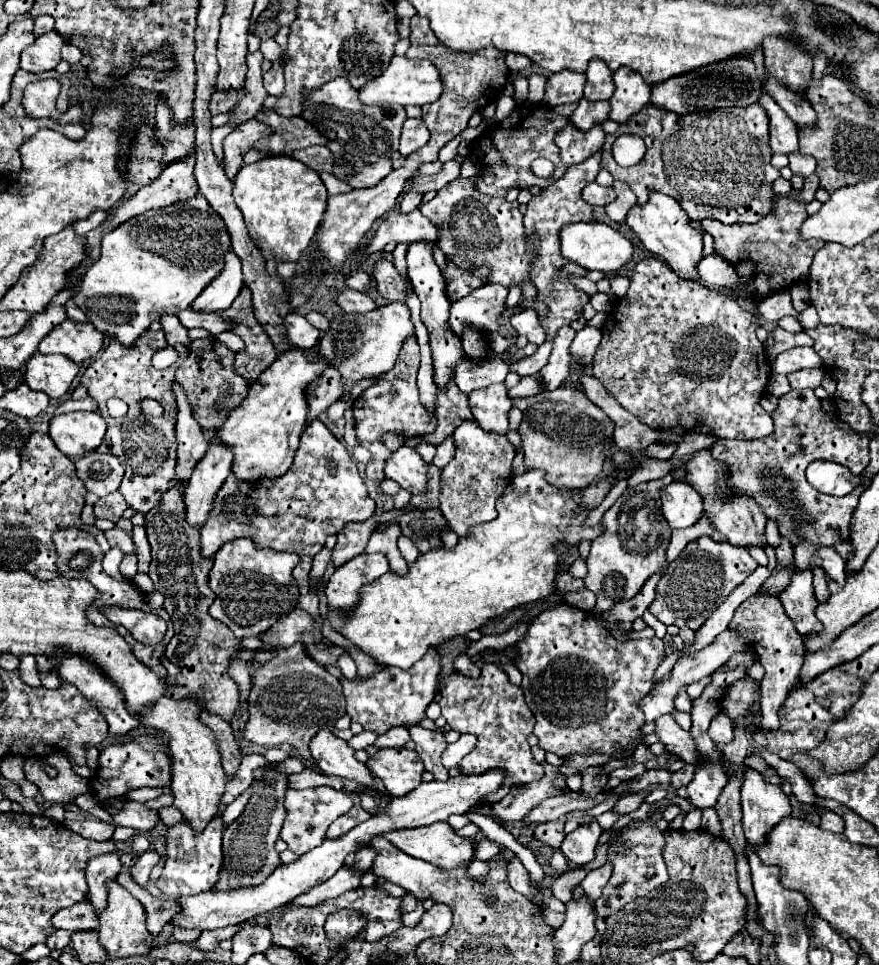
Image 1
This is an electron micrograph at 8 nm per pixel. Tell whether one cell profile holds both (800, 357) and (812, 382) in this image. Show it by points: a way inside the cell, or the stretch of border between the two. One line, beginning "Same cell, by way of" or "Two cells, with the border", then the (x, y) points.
Two cells, with the border (787, 375), (804, 369), (824, 369)

